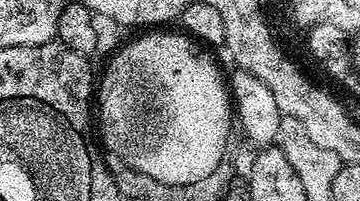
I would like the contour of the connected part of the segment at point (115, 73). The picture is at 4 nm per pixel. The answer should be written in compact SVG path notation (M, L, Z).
M147 30L136 40L131 40L107 65L103 68L103 77L98 77L97 80L97 109L102 113L103 133L98 135L98 139L105 138L107 144L119 152L121 156L126 157L126 160L131 161L135 167L141 168L144 172L149 172L153 176L158 176L160 180L175 181L175 170L179 166L179 158L183 154L197 154L197 150L203 148L203 152L207 154L219 154L222 151L223 137L227 130L227 113L233 110L233 101L229 91L228 81L225 79L225 72L215 65L215 60L210 56L208 49L202 43L196 42L192 37L179 32L167 32L171 30Z

